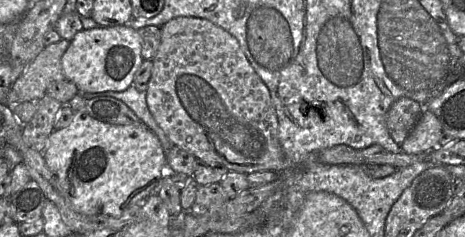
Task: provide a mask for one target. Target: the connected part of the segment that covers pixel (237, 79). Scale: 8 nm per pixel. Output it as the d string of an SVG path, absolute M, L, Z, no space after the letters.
M173 18L161 27L161 42L152 64L146 103L172 145L193 155L199 163L223 166L233 172L287 170L288 160L279 141L278 118L269 89L230 33L203 18Z

